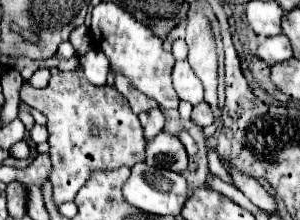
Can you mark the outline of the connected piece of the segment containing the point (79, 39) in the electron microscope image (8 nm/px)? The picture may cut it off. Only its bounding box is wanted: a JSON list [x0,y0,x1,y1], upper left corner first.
[69,25,91,57]

